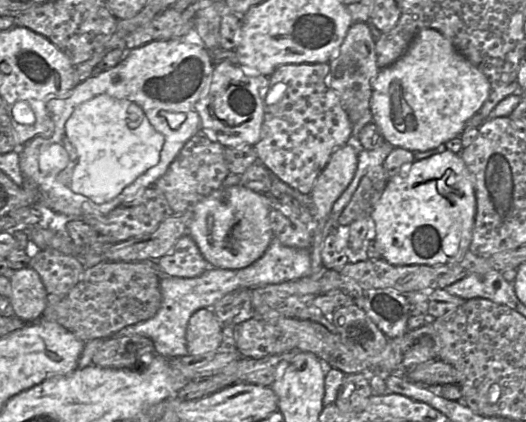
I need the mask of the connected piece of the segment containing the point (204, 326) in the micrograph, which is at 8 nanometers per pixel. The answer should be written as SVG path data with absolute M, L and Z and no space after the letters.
M210 308L192 314L186 330L186 346L192 356L210 355L219 350L223 324Z

